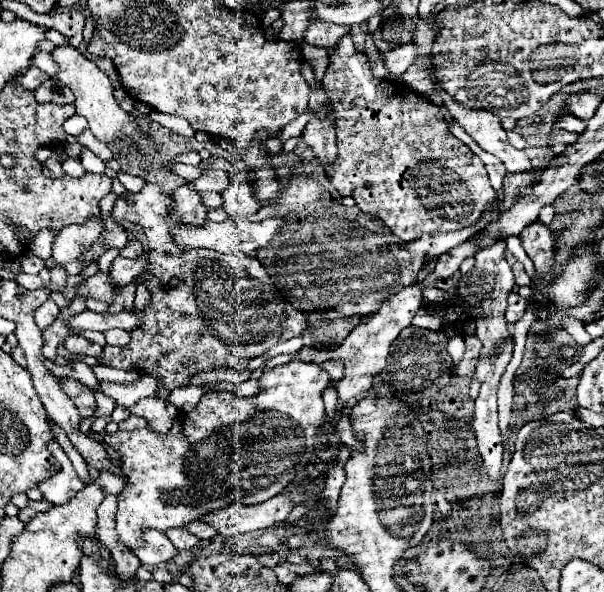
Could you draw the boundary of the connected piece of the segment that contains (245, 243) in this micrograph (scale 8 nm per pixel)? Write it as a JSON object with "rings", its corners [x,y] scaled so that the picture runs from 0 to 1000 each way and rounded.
{"rings":[[[442,368],[432,375],[386,375],[386,372],[373,372],[373,375],[346,375],[339,382],[303,382],[296,389],[286,389],[286,402],[293,405],[296,419],[349,419],[359,426],[379,426],[379,429],[392,429],[402,426],[409,432],[422,432],[429,419],[442,416],[454,399],[475,378],[475,368]]]}

